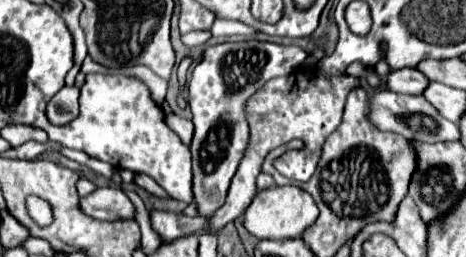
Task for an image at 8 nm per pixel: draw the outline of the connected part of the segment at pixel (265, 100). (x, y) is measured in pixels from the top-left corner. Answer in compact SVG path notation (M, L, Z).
M301 67L295 73L291 73L289 77L277 77L273 81L267 81L267 85L261 87L249 99L249 105L247 105L247 117L249 117L249 127L251 127L251 143L249 143L249 149L247 149L233 181L231 181L227 201L211 217L197 217L197 219L187 217L187 215L177 215L177 213L151 211L153 231L157 231L167 241L197 235L199 231L205 231L205 229L219 233L227 223L241 217L245 213L245 209L251 205L251 201L257 193L255 179L261 173L261 161L265 159L265 155L271 149L285 145L293 139L302 140L305 147L297 149L297 151L287 151L285 155L281 155L275 161L275 169L283 177L289 177L289 179L295 179L295 181L309 181L309 177L315 173L315 167L319 163L325 139L341 123L345 97L349 93L349 89L355 87L355 85L361 85L361 81L355 79L355 77L341 75L341 77L325 79L325 77L317 75L315 71L301 69Z

